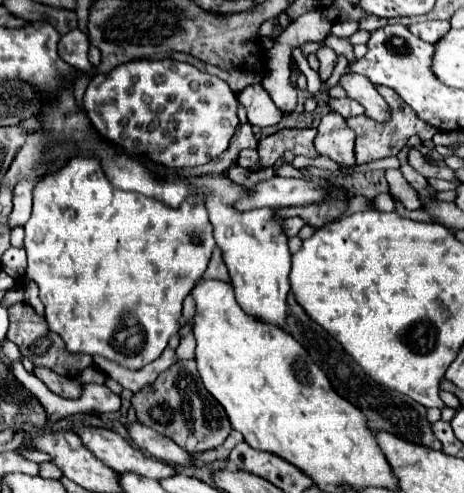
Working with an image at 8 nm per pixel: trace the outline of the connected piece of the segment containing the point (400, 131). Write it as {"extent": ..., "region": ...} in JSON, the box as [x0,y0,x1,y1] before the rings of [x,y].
{"extent":[346,87,436,163],"region":[[[376,87],[376,89],[388,101],[388,105],[392,109],[392,119],[390,119],[390,123],[374,123],[366,115],[346,119],[348,127],[356,133],[356,161],[358,163],[370,163],[370,161],[378,161],[378,159],[384,159],[390,155],[398,155],[412,135],[418,135],[422,141],[426,141],[426,139],[432,139],[436,133],[436,129],[430,127],[428,123],[424,123],[392,89],[386,89],[386,87]]]}

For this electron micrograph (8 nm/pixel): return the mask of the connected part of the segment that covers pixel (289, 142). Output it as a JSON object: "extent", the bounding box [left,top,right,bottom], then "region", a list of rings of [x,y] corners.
{"extent":[258,129,318,167],"region":[[[282,129],[258,143],[262,167],[272,167],[286,151],[304,157],[318,157],[314,149],[316,129]]]}

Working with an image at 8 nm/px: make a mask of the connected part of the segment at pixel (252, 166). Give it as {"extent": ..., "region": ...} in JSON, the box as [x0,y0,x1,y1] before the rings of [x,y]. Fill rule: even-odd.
{"extent":[237,149,260,171],"region":[[[245,149],[239,153],[237,162],[239,166],[245,169],[258,171],[260,168],[258,159],[259,156],[256,149]]]}

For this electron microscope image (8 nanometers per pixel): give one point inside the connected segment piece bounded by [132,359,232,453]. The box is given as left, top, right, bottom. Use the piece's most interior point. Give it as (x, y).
(176, 405)

